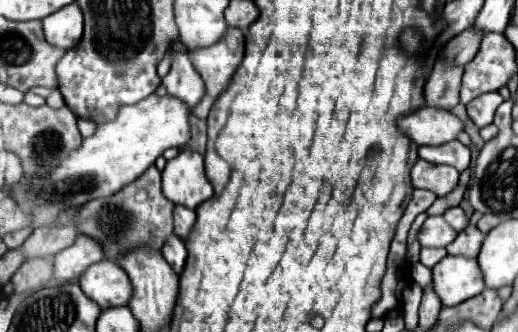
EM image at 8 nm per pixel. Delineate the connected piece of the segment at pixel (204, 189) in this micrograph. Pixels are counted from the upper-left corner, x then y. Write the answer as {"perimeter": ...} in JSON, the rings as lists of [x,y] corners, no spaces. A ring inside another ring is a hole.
{"perimeter":[[[182,150],[176,158],[168,160],[162,172],[164,196],[186,208],[196,208],[214,194],[210,180],[206,180],[204,158],[198,152]]]}

